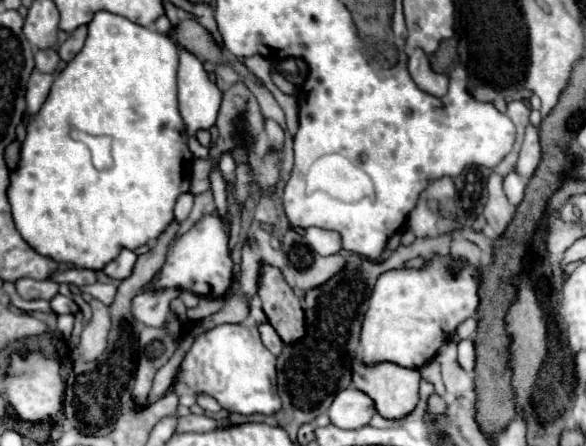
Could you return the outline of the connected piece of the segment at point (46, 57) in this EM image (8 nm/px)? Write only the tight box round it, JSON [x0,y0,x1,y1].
[34,49,60,73]

